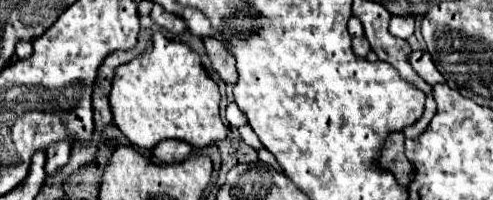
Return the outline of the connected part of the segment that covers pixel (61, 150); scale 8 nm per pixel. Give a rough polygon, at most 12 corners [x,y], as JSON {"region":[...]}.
{"region":[[56,142],[46,152],[46,176],[70,158],[70,144]]}

